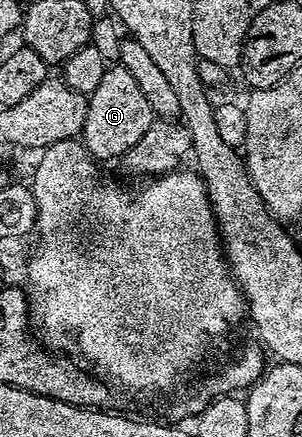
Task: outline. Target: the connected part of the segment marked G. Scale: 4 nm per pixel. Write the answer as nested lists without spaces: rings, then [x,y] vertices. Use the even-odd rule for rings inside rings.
[[[120,64],[107,65],[100,84],[88,94],[88,105],[84,116],[84,128],[80,141],[86,147],[86,153],[99,163],[105,164],[109,158],[121,159],[144,132],[155,122],[152,104],[148,104],[147,97],[136,84],[132,72]]]

